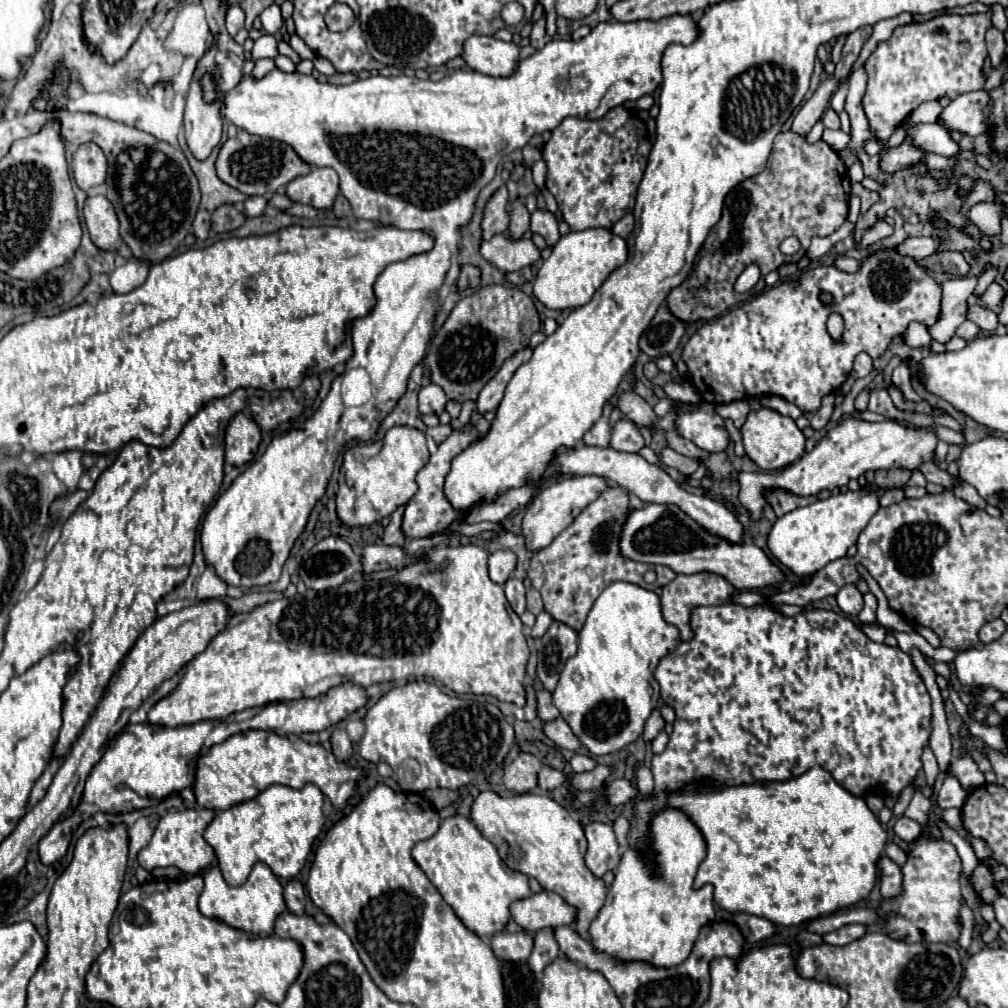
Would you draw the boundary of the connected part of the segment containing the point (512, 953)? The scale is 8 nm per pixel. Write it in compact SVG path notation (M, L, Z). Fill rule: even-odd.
M529 930L521 932L497 932L491 938L491 948L497 958L525 962L533 950L533 934Z

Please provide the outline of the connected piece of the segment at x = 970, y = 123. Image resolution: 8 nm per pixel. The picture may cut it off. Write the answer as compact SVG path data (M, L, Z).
M977 90L977 92L967 92L951 100L949 106L943 108L941 112L941 126L945 130L957 130L967 136L979 136L987 132L985 116L989 116L991 100L989 92Z

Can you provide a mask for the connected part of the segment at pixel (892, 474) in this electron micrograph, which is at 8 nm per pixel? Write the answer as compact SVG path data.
M895 468L895 470L887 470L887 472L877 472L875 474L875 484L883 490L893 490L893 488L903 488L911 478L909 470L903 468Z

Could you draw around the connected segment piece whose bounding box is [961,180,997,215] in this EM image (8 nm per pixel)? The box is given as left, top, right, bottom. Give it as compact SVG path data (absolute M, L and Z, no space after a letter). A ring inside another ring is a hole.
M977 180L977 186L975 186L975 190L973 190L973 192L971 192L971 196L969 196L969 202L963 204L961 207L961 213L964 215L967 214L973 204L983 202L983 200L997 202L995 192L993 192L993 186L991 186L989 182L985 182L985 180Z

